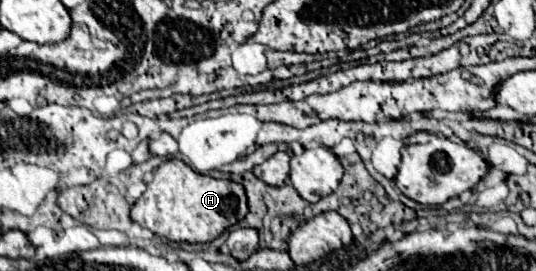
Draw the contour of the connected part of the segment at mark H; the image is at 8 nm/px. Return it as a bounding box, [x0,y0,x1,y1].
[132,158,246,242]

